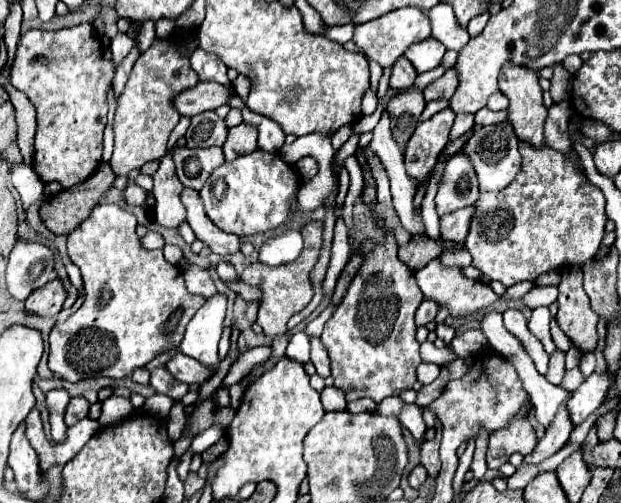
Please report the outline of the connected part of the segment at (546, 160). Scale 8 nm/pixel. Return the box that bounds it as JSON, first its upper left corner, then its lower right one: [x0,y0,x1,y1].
[465,141,605,287]

